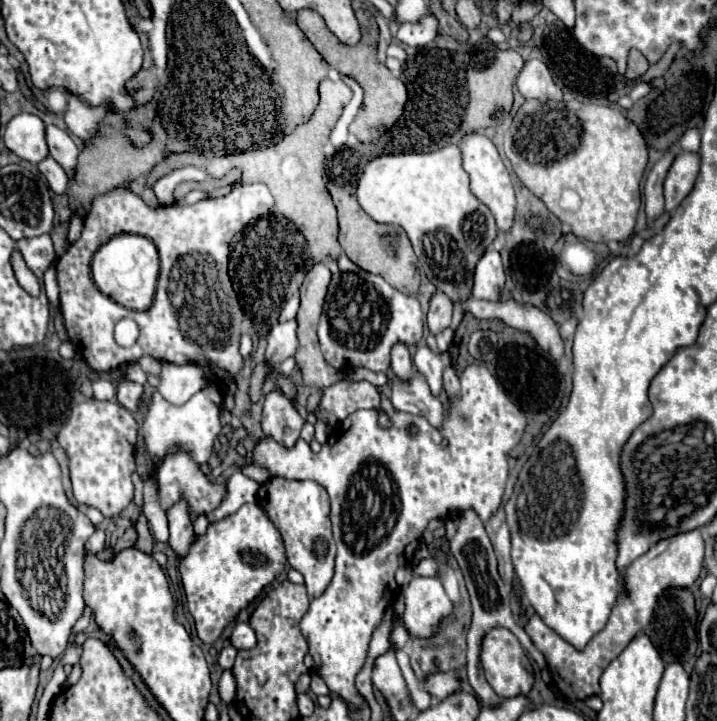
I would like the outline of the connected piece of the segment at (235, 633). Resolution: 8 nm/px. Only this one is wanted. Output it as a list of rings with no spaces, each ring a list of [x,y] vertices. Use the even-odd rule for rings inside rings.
[[[238,623],[234,629],[232,629],[232,635],[230,635],[230,643],[236,647],[236,649],[252,649],[256,645],[256,635],[252,631],[252,627],[248,623]]]

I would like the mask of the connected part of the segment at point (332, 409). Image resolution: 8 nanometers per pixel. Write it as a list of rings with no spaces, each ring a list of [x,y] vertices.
[[[340,381],[332,387],[324,387],[320,399],[320,419],[330,427],[338,427],[356,409],[380,407],[380,395],[368,381]]]

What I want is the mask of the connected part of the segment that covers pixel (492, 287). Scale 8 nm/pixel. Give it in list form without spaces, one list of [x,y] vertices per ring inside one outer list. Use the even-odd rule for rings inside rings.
[[[490,247],[488,251],[484,251],[484,255],[480,257],[480,261],[476,263],[472,295],[476,299],[498,301],[502,289],[504,289],[502,259],[500,259],[500,253]]]

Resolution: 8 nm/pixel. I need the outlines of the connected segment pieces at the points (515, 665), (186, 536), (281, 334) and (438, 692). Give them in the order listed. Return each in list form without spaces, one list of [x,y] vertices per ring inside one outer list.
[[[494,627],[490,629],[484,639],[482,639],[482,651],[480,651],[480,661],[486,673],[486,681],[492,685],[492,689],[504,697],[516,697],[520,693],[528,693],[532,683],[534,683],[534,675],[532,675],[532,667],[528,663],[528,657],[520,645],[520,641],[504,627]]]
[[[180,499],[178,503],[174,503],[166,511],[166,517],[168,517],[168,529],[170,529],[168,543],[178,555],[184,555],[194,539],[194,529],[192,529],[192,519],[190,519],[186,499]]]
[[[296,319],[278,323],[272,327],[270,335],[268,335],[268,347],[264,353],[264,361],[280,367],[280,363],[292,355],[296,355],[298,349],[298,337],[296,337]]]
[[[434,673],[434,675],[426,677],[424,687],[426,687],[426,691],[432,697],[436,697],[436,699],[442,701],[442,699],[446,699],[448,695],[452,695],[460,687],[460,681],[454,675],[448,675],[448,673]]]

